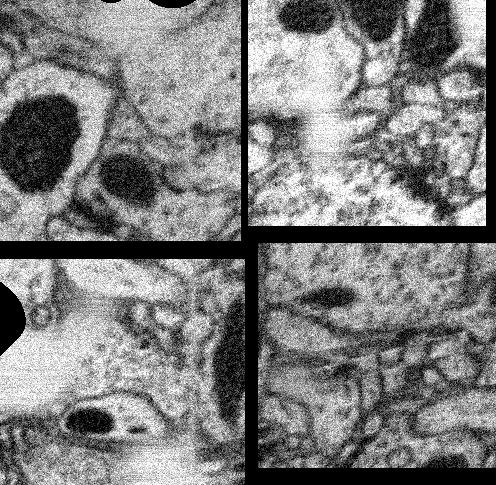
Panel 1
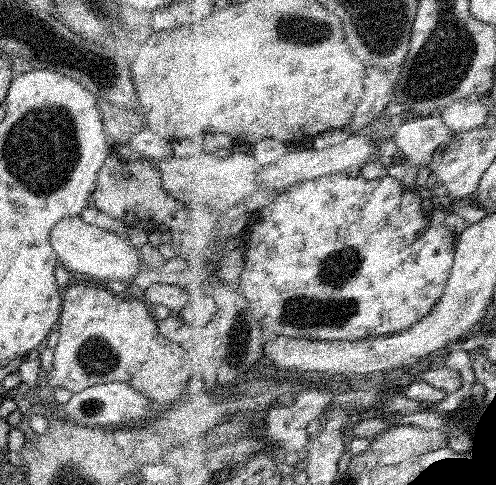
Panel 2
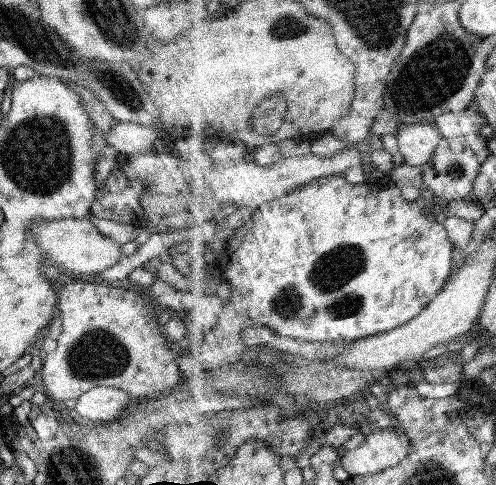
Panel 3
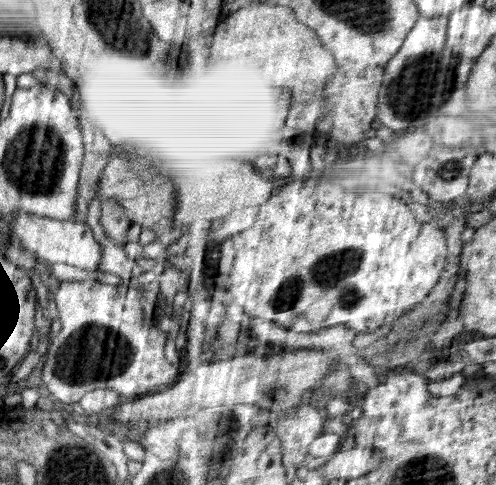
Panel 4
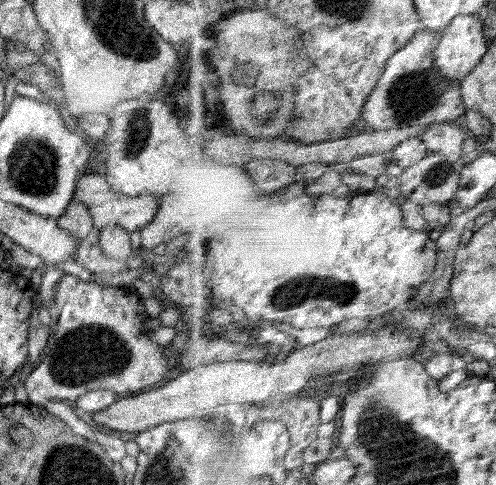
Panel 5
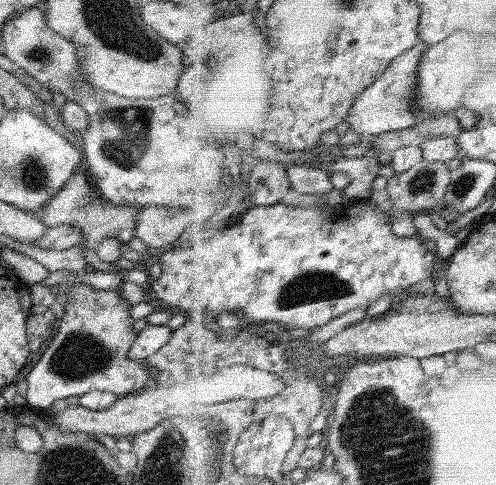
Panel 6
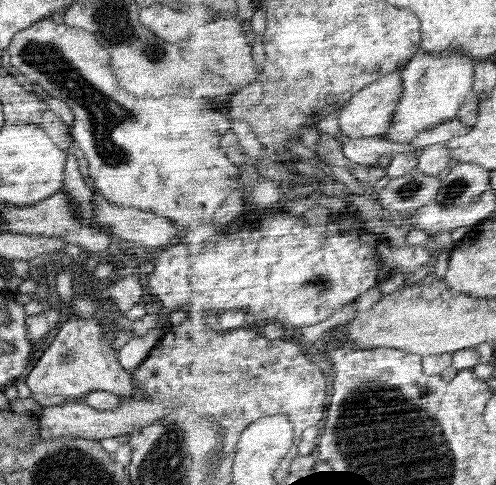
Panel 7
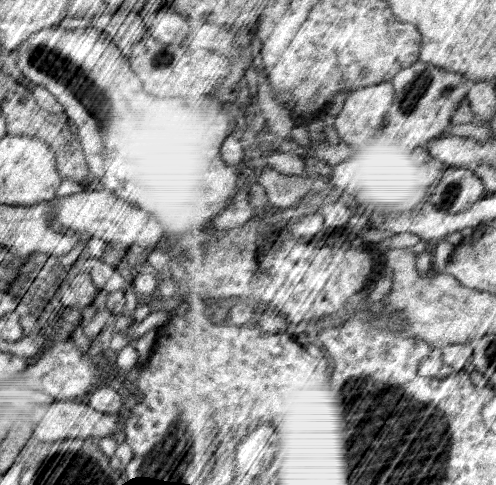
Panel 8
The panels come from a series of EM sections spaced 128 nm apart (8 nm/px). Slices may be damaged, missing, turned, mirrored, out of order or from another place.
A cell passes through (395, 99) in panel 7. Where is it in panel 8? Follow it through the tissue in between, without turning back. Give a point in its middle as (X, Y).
(364, 114)

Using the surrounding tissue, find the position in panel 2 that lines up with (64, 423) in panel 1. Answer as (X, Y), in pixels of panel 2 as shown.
(67, 407)

